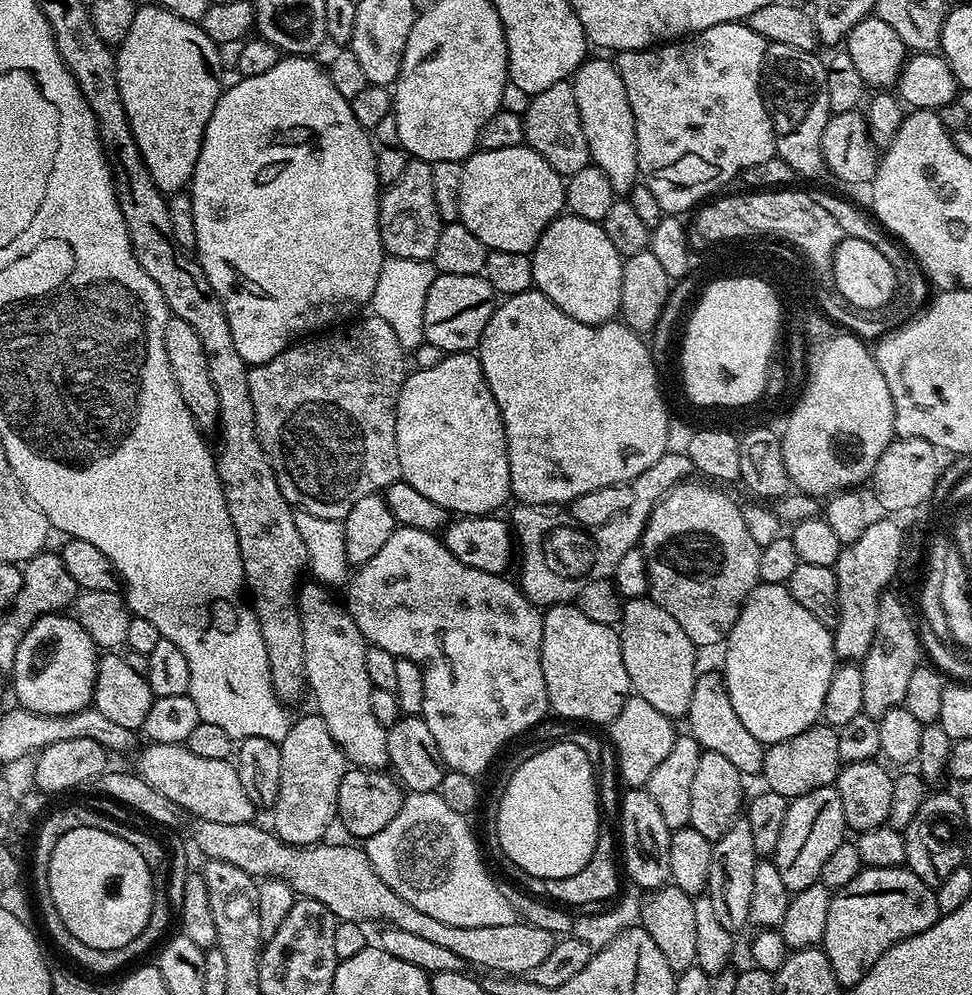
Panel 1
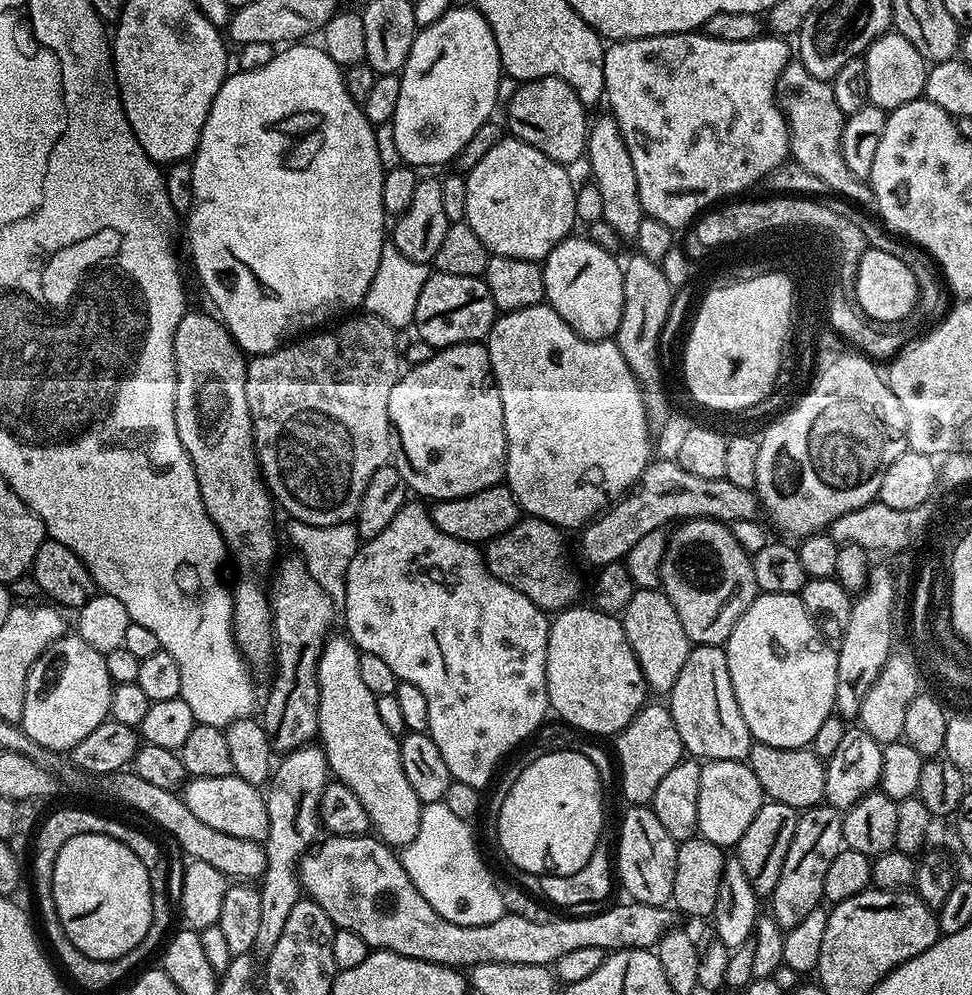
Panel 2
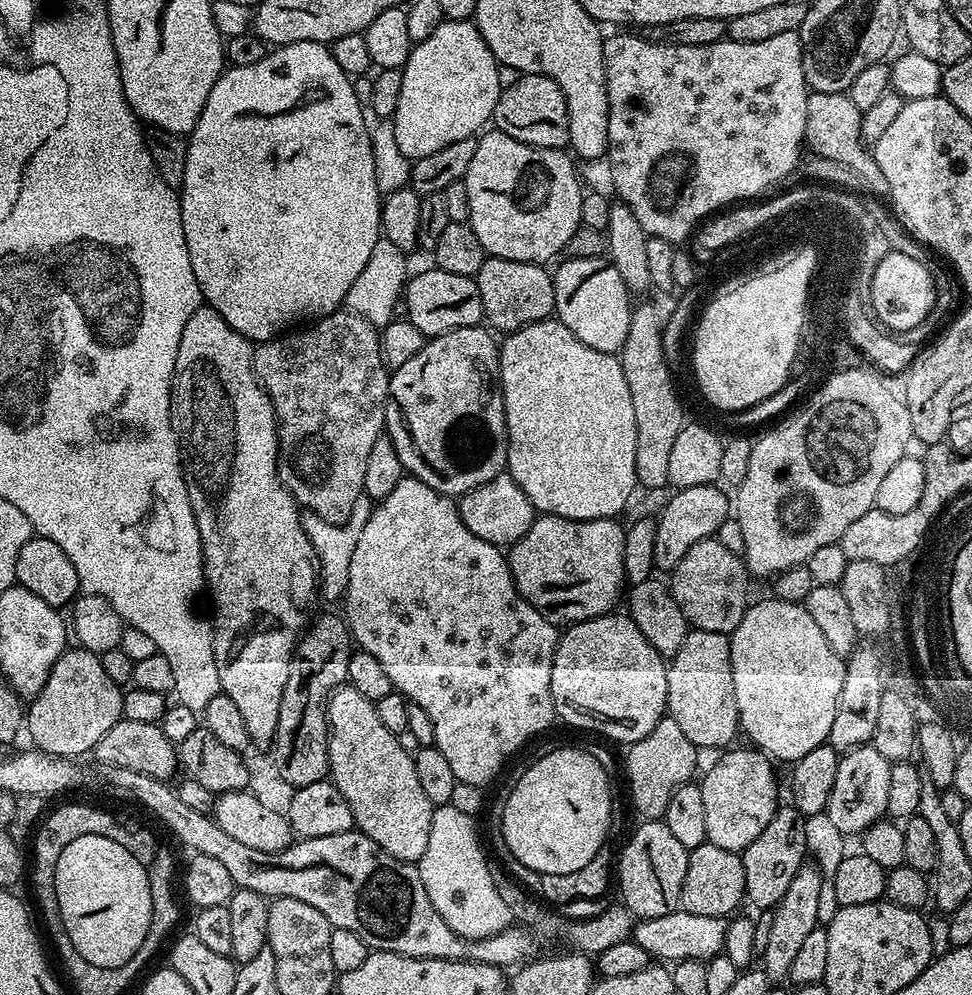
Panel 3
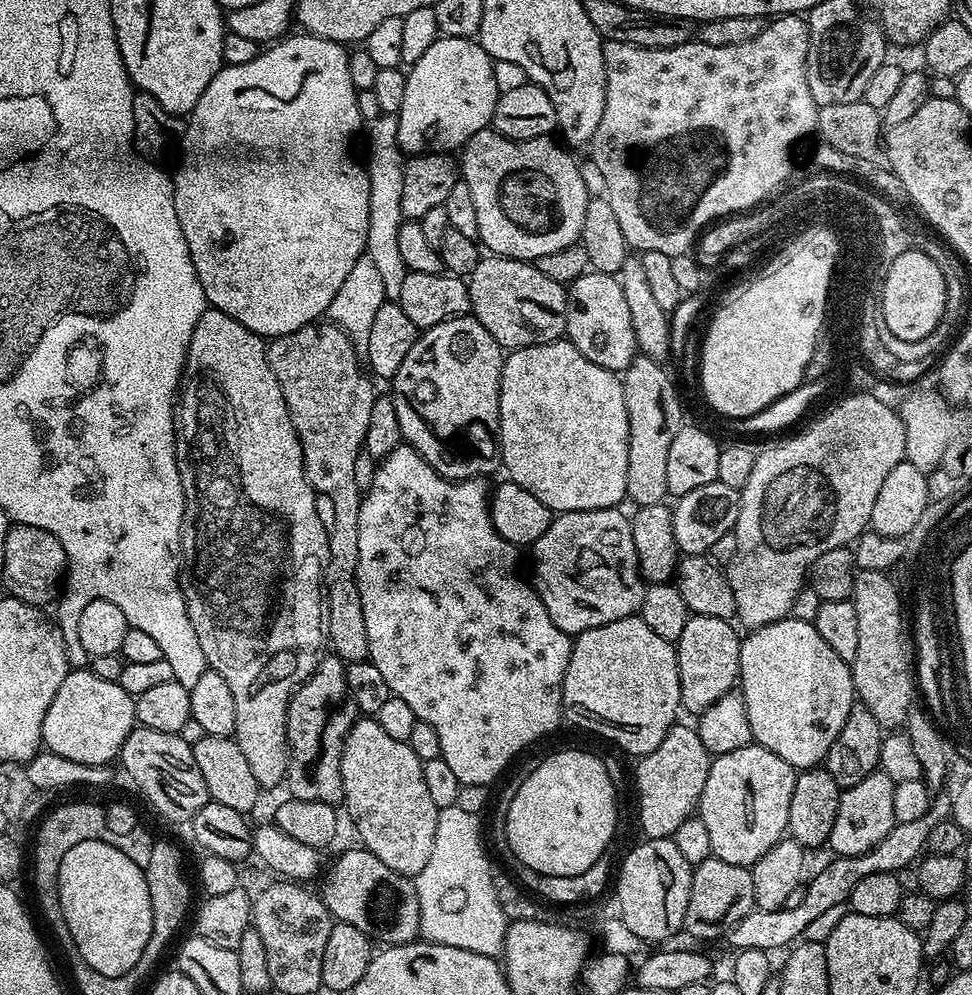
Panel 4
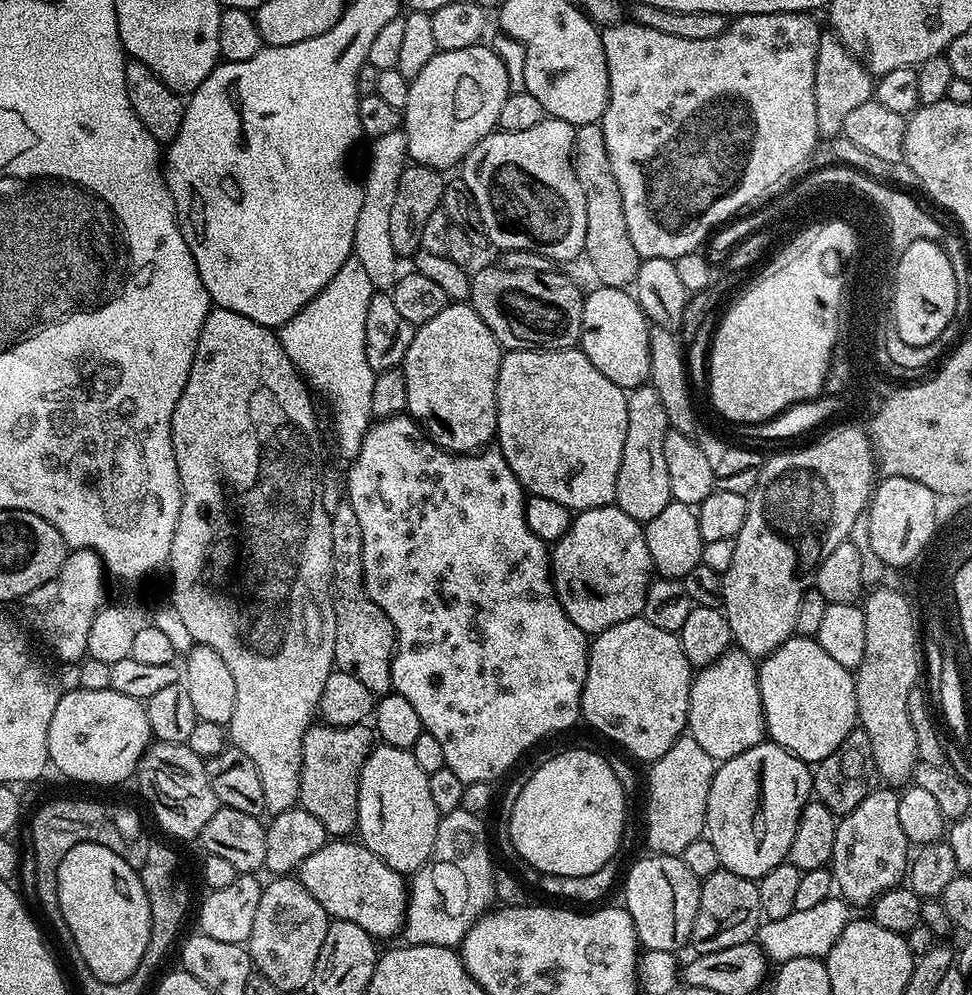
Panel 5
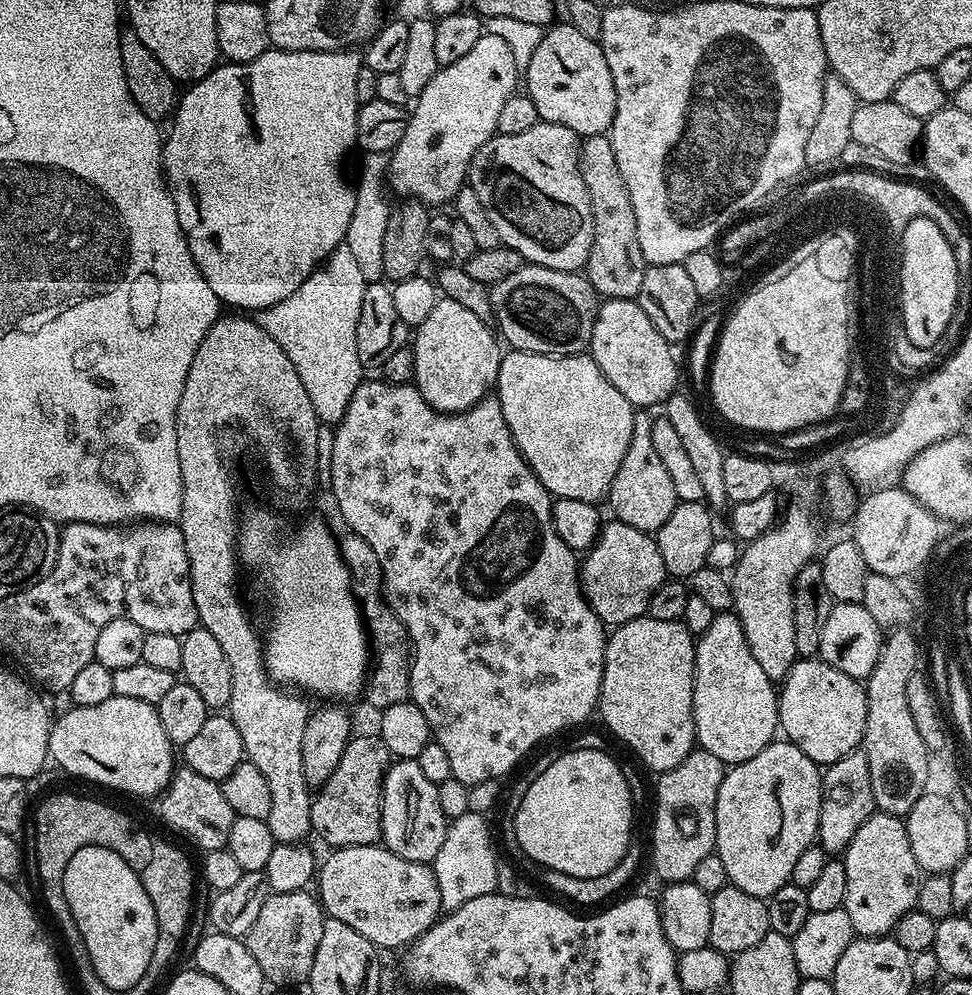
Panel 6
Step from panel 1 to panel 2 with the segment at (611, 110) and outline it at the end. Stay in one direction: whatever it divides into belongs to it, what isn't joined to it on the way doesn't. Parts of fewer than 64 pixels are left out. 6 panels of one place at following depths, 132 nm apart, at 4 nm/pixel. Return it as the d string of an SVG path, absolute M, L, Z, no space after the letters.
M604 114L591 121L588 129L588 151L586 153L586 164L592 167L591 179L602 193L602 214L609 226L619 234L621 241L635 241L638 234L638 226L642 226L645 215L642 210L642 202L638 198L638 177L634 175L634 162L630 162L630 152L626 150L626 142L618 130L618 122L610 114Z

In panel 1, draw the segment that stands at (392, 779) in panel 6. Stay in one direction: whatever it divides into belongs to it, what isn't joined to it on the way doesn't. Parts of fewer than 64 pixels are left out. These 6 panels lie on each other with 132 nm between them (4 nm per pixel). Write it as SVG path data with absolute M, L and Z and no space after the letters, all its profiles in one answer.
M305 583L298 592L300 619L304 622L304 653L306 654L306 685L316 699L315 711L326 722L330 738L338 742L349 765L357 769L384 770L388 762L388 733L374 718L370 706L373 686L366 674L366 654L369 645L362 630L348 613L347 607L327 596L321 585Z

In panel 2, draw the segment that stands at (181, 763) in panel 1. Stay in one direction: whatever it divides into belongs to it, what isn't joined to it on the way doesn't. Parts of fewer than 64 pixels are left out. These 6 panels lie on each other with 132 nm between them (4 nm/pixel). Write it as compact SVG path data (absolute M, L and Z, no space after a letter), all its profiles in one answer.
M235 774L222 778L189 779L182 789L186 806L194 810L197 818L202 818L206 826L214 826L214 830L222 830L222 834L234 834L234 838L250 838L261 842L267 840L270 830L268 817L268 801L259 787Z

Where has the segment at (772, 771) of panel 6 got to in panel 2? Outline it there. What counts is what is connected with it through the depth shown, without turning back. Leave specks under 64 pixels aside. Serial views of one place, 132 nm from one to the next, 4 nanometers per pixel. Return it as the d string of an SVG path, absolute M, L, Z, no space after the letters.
M724 759L707 761L701 770L698 786L697 833L720 848L731 849L746 834L754 814L766 803L766 795L758 778L745 761Z

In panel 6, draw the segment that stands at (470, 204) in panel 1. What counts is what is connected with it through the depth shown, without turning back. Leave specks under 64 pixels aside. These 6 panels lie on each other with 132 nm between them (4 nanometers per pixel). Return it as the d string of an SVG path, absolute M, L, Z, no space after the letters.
M541 122L523 134L495 135L472 156L466 184L486 206L501 245L513 248L521 261L563 272L580 272L587 265L592 245L592 211L590 194L586 194L586 182L582 182L580 173L580 140L574 130Z

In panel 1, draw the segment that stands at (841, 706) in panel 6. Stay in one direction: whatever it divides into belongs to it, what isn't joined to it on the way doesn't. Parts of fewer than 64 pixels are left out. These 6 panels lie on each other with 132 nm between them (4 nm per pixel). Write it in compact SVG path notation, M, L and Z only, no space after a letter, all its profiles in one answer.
M757 583L740 617L730 630L724 652L724 684L728 687L730 702L734 706L734 714L742 718L742 726L754 734L760 743L767 746L774 742L782 742L786 738L794 738L794 734L802 734L811 724L821 719L826 689L830 686L830 678L836 673L838 657L832 644L833 633L806 606L798 606L783 584Z

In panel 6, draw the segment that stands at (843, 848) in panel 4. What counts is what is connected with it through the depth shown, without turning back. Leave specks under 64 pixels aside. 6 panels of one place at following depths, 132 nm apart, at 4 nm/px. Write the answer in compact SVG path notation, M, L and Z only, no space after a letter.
M879 810L858 826L858 834L842 854L846 866L844 909L850 914L856 936L888 936L907 912L917 907L922 873L914 862L904 820Z

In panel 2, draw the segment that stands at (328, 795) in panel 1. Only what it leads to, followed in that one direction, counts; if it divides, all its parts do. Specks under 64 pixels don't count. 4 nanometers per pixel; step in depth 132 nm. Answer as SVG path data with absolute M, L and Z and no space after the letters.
M305 746L287 753L284 760L275 765L270 777L270 783L266 788L266 799L268 801L268 817L270 818L270 830L267 840L263 841L264 853L268 869L264 872L258 884L258 891L261 898L259 907L259 929L255 945L255 951L260 954L267 954L274 950L274 945L278 943L278 937L282 934L282 929L286 926L286 921L290 919L290 910L302 898L300 886L300 860L304 853L309 851L321 839L322 825L320 823L320 803L324 788L330 783L330 769L328 760L324 757L324 749L319 746Z

